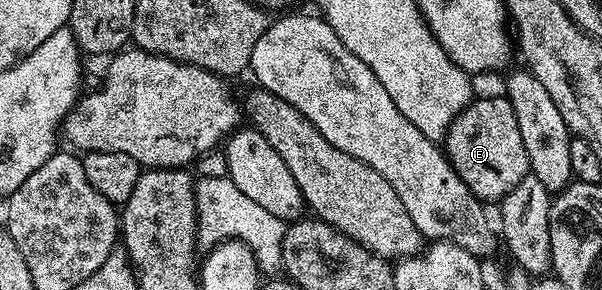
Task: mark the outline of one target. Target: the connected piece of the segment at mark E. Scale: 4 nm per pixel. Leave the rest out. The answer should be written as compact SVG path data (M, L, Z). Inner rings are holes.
M477 96L471 105L457 115L442 142L454 171L458 171L466 187L470 187L472 194L484 203L499 202L530 173L526 143L522 143L522 131L518 131L514 107L507 96L499 96Z

